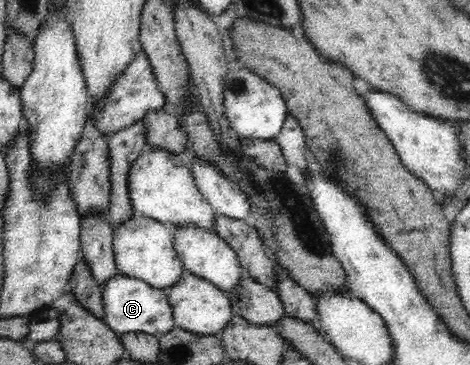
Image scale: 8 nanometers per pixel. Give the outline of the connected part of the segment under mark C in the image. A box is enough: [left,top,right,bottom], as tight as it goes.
[102,274,173,336]

